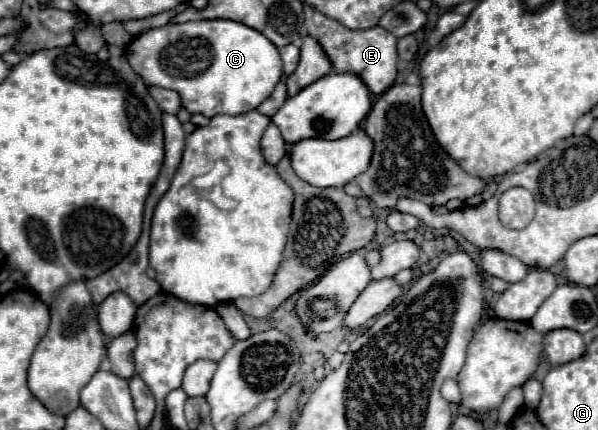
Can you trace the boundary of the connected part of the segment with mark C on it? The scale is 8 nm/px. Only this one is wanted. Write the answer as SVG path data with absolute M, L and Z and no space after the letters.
M199 20L147 30L127 46L125 54L133 72L141 76L147 86L175 90L189 114L203 114L207 118L213 118L217 114L237 116L255 110L263 100L271 96L275 84L283 74L283 64L277 48L261 32L255 32L253 28L247 28L245 24L233 20Z

